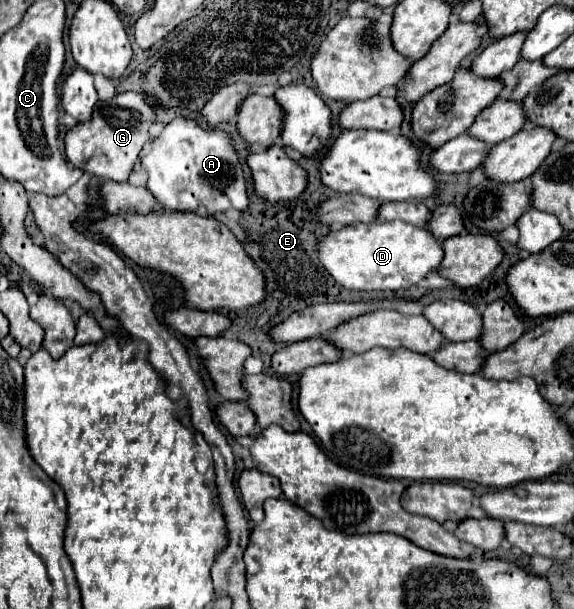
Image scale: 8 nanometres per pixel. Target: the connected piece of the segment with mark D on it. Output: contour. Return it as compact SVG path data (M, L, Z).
M373 221L373 223L357 223L357 225L347 225L343 229L337 229L333 233L329 233L329 237L325 237L325 241L321 241L321 265L325 265L325 269L347 289L355 289L355 291L405 291L405 289L411 289L415 287L419 281L423 281L429 273L435 273L439 267L441 267L441 261L443 261L443 245L431 235L429 229L419 229L419 227L413 227L409 223L403 223L403 221Z

